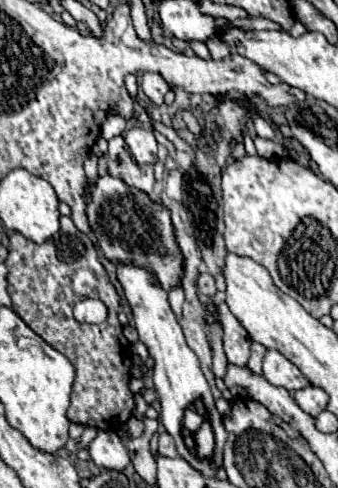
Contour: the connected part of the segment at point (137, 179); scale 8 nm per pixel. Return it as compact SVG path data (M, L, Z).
M122 135L112 137L108 141L108 171L110 175L120 177L124 183L146 193L152 193L154 165L138 165L126 149L126 141Z

